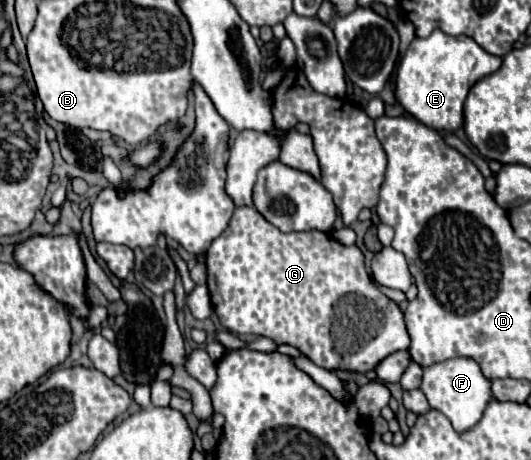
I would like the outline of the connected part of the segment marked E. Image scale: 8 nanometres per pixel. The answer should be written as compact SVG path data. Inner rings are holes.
M432 31L428 37L414 37L404 53L396 75L396 99L420 123L440 133L452 133L464 123L462 107L470 87L482 77L498 71L500 65L502 59L484 51L474 39Z

